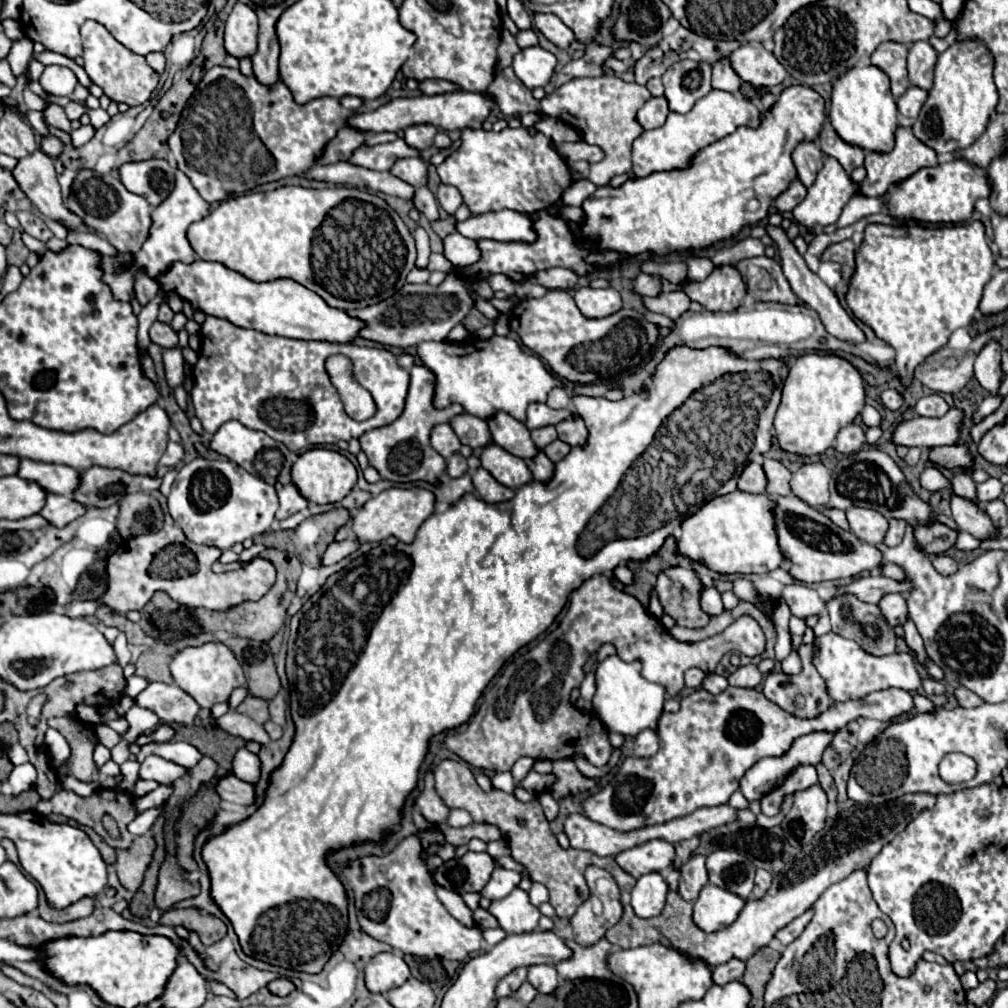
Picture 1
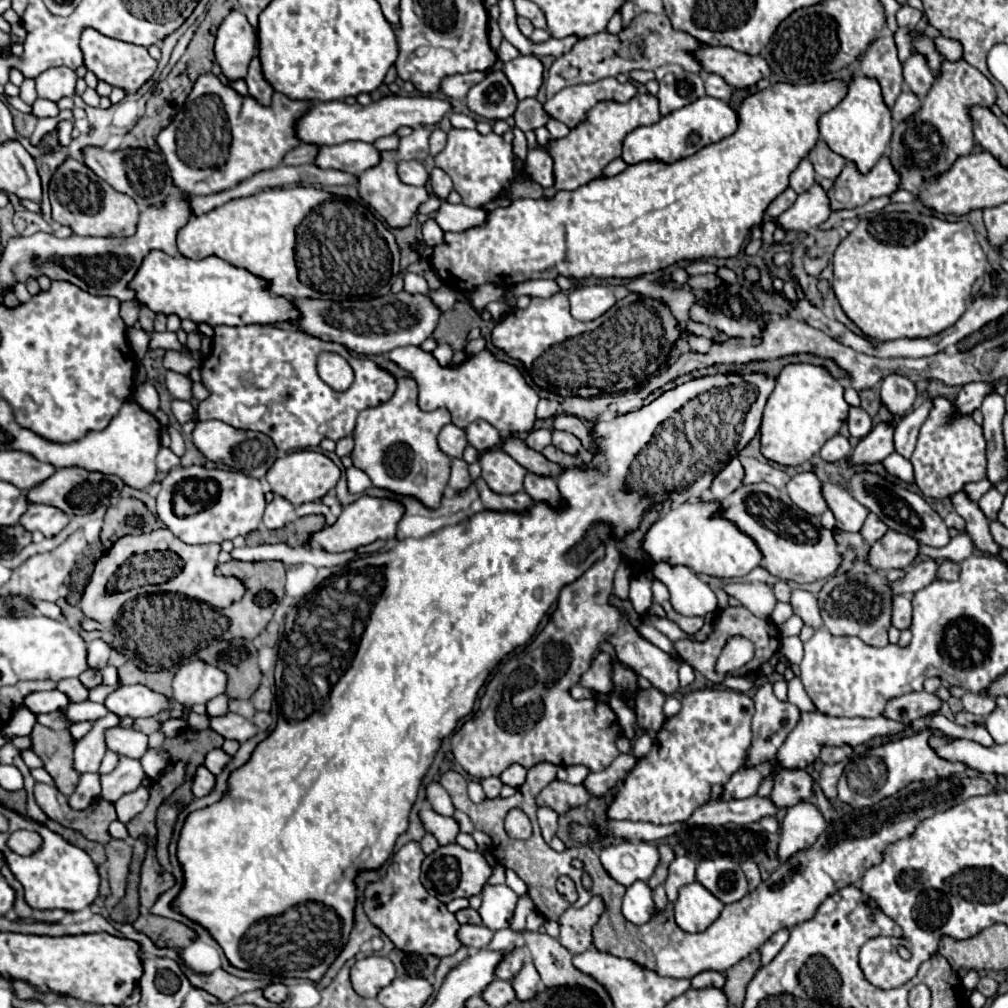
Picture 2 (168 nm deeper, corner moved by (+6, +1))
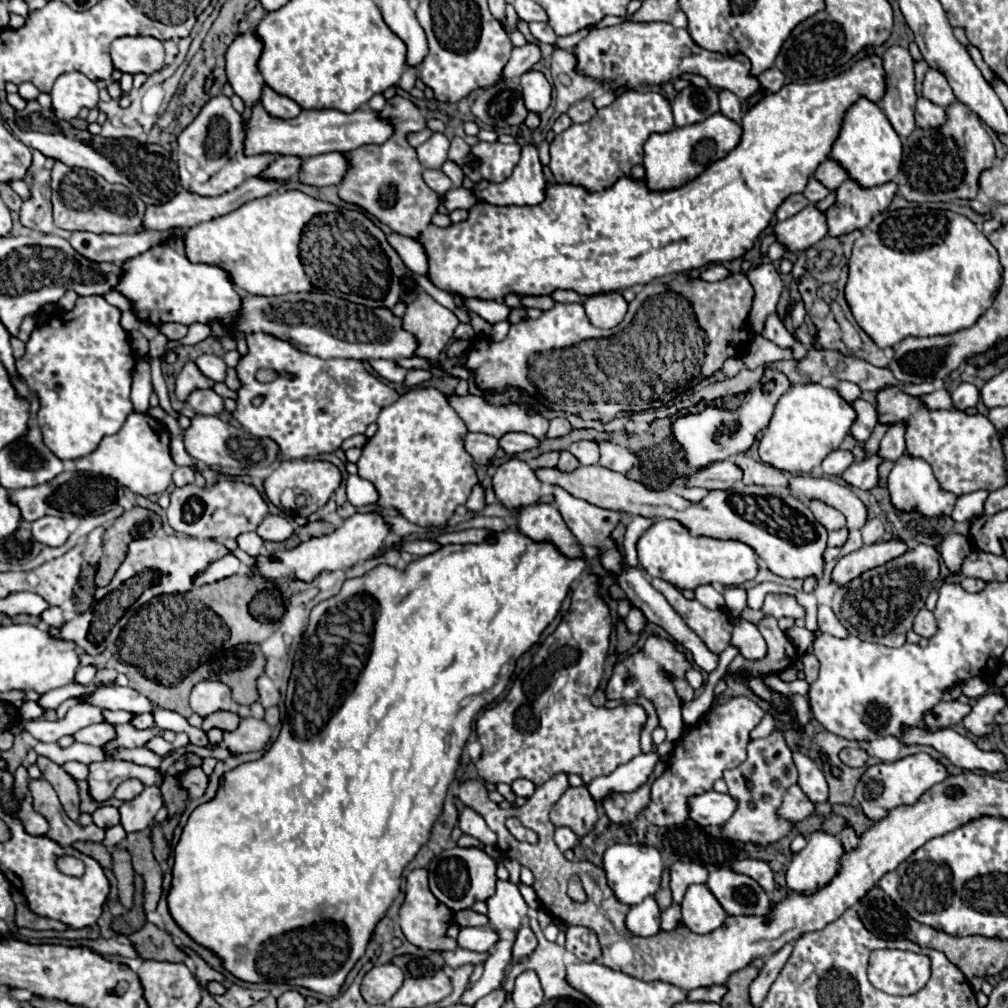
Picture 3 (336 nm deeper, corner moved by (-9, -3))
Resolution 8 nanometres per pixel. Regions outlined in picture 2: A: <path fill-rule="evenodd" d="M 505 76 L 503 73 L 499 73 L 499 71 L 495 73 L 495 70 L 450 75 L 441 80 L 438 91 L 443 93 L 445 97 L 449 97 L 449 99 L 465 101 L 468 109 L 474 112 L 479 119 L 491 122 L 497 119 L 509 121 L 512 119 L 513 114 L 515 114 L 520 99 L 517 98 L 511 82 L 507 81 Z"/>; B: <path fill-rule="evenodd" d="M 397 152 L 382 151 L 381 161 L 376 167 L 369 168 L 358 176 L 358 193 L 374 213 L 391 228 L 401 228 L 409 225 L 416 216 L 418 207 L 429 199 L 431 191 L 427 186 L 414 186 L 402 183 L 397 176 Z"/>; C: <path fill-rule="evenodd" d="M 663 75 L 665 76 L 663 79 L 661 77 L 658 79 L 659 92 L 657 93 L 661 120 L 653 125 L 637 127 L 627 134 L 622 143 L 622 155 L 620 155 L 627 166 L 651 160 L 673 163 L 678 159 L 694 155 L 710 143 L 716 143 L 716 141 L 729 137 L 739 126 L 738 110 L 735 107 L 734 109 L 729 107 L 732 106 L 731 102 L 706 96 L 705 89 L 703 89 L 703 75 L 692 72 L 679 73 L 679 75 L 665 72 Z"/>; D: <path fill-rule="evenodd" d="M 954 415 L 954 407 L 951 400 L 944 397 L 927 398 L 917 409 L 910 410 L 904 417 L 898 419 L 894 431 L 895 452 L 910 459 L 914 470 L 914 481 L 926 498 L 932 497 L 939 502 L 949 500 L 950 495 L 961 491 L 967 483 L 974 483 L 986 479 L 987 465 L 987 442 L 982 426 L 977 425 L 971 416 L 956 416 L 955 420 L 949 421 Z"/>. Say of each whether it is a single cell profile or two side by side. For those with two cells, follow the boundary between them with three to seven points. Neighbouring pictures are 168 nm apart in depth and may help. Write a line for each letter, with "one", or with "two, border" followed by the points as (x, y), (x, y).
A: two, border (488, 72), (466, 93), (465, 100)
B: one
C: two, border (705, 96), (703, 95), (687, 105), (662, 116)
D: two, border (932, 399), (931, 408), (918, 429), (916, 443), (910, 458)

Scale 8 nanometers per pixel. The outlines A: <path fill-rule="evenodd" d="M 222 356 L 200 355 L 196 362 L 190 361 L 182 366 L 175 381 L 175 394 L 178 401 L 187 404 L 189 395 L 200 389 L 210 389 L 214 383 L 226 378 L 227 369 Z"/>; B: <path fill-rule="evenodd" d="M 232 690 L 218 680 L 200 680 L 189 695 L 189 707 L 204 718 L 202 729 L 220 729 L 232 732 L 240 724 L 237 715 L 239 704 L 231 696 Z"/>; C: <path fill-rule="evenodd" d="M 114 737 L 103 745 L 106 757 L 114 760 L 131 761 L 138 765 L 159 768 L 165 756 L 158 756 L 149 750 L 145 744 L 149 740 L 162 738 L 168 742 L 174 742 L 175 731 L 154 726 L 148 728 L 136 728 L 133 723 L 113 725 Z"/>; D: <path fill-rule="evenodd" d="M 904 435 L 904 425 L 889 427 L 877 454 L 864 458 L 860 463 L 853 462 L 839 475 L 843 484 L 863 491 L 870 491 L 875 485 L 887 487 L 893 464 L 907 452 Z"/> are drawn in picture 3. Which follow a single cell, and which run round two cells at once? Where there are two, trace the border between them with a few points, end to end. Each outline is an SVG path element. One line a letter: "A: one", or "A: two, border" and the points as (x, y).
A: two, border (195, 362), (199, 370), (215, 382)
B: two, border (236, 712), (221, 709), (208, 714), (204, 718)
C: two, border (144, 746), (121, 747), (111, 757)
D: two, border (878, 453), (878, 469), (877, 484)

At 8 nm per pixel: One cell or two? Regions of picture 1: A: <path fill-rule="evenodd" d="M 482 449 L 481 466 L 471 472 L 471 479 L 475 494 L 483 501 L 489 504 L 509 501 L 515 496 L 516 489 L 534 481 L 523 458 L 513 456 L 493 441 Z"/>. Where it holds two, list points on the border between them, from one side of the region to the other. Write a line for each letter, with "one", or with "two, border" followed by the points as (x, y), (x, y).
A: two, border (480, 467), (484, 467), (503, 485), (515, 490)

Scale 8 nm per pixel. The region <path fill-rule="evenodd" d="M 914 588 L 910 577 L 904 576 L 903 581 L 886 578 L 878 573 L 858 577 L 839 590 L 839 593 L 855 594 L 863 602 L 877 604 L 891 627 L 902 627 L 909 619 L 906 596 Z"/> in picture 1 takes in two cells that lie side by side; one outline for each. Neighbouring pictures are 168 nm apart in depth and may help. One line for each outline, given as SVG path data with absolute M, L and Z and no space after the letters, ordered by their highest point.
M872 573L870 576L854 579L850 584L839 590L839 593L855 594L863 602L879 605L883 596L892 593L908 596L912 588L914 588L914 583L906 575L903 581L899 582L878 573Z
M892 593L883 596L878 606L891 627L902 627L909 619L908 604L904 595Z

